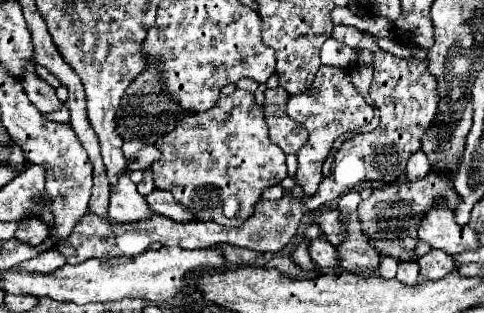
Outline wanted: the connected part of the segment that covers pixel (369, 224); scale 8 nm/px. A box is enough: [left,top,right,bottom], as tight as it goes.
[358,171,462,261]

